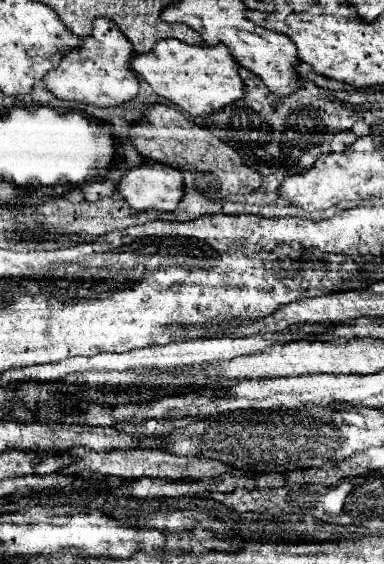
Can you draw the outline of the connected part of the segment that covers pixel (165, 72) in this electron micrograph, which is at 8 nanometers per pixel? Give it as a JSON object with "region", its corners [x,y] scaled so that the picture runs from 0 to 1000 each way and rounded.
{"region":[[[417,71],[396,92],[344,103],[344,124],[375,138],[396,160],[453,181],[495,206],[552,202],[635,174],[635,142],[620,131],[625,113],[589,82],[495,82],[469,71]]]}

